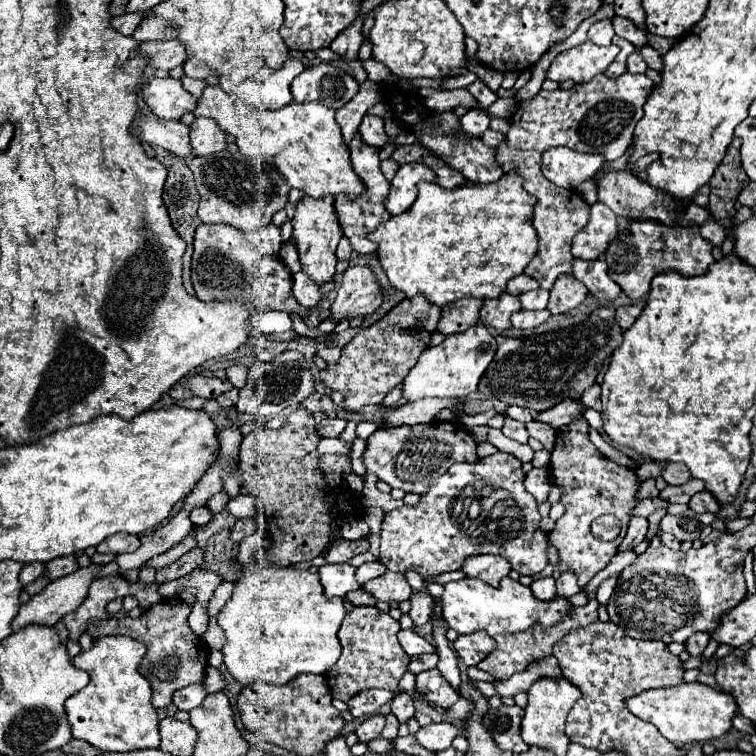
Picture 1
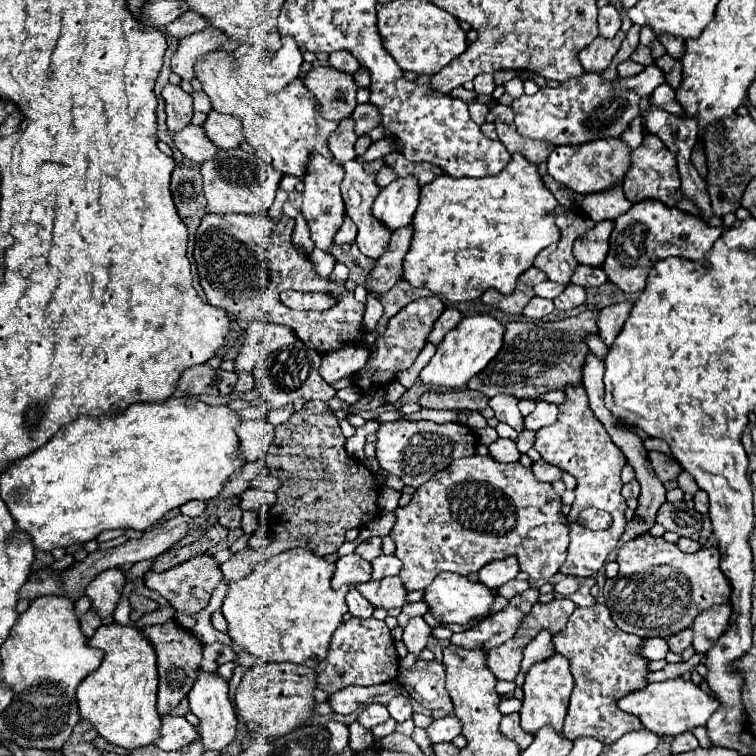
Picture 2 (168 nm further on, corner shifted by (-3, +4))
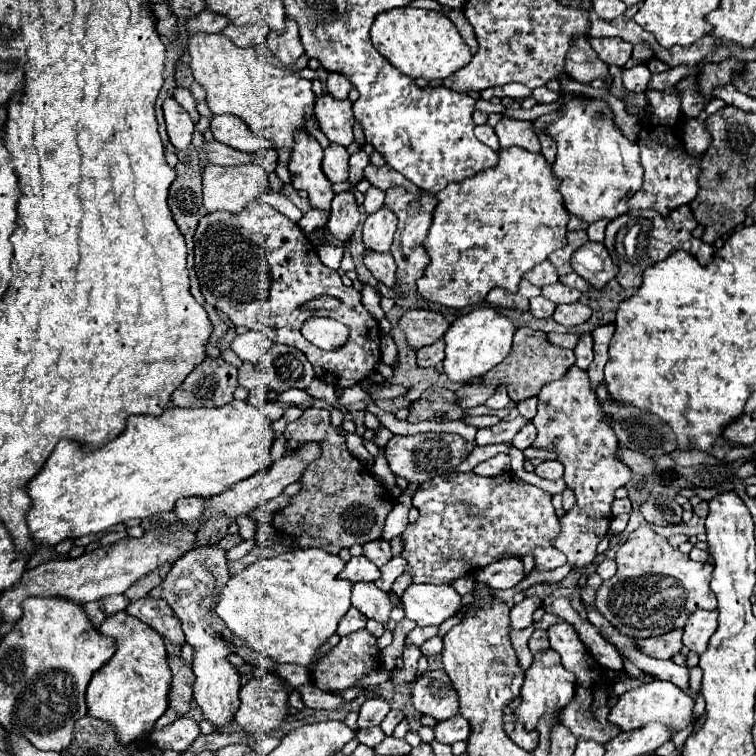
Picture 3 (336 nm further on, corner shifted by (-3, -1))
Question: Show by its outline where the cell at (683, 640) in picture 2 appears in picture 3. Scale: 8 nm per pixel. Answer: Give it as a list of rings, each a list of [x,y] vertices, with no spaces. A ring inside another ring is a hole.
[[[676,629],[662,637],[638,639],[638,647],[642,647],[642,651],[654,659],[672,659],[682,649],[682,633],[682,629]]]

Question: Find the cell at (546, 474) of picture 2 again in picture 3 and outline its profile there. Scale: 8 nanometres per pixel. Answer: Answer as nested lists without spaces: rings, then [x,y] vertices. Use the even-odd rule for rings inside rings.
[[[544,461],[544,463],[540,463],[536,467],[534,473],[540,475],[540,477],[544,477],[544,479],[560,479],[562,473],[564,473],[564,467],[558,461]]]

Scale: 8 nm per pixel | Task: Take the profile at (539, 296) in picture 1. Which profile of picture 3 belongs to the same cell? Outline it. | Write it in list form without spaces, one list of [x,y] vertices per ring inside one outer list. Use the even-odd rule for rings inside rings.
[[[554,283],[554,285],[546,285],[546,287],[542,287],[542,297],[546,297],[546,299],[550,299],[550,301],[554,301],[554,303],[574,303],[574,301],[578,301],[580,299],[580,291],[578,289],[572,289],[572,287],[568,287],[568,285],[564,285],[564,283]]]

